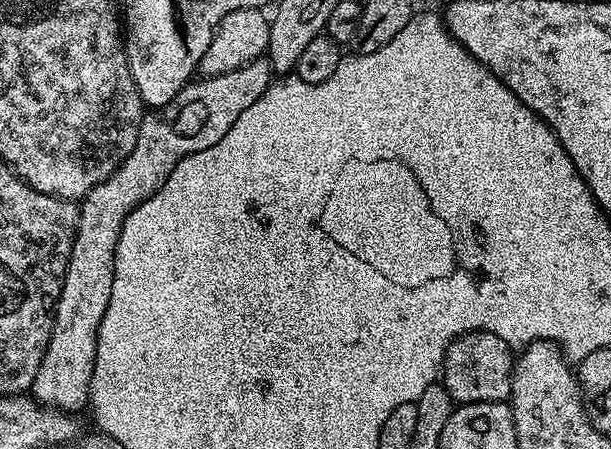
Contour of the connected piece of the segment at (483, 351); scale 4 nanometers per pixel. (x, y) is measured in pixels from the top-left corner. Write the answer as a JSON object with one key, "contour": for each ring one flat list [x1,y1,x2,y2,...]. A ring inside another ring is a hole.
{"contour":[[468,332,452,341,446,348,440,382,459,405,502,402,510,394,510,373,514,370,515,359,510,345,496,338,496,334]]}

